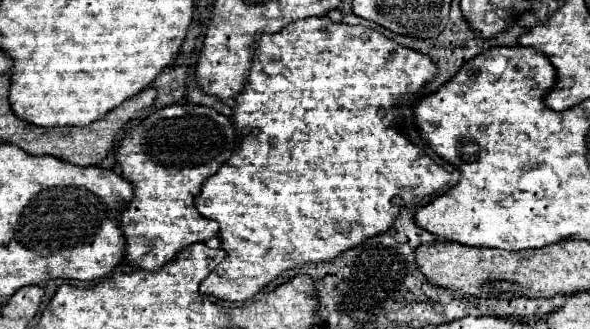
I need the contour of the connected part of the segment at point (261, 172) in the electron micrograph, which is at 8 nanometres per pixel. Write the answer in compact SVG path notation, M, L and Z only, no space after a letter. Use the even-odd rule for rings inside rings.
M304 18L298 22L292 22L290 26L282 28L276 34L264 34L258 42L258 48L254 52L254 62L248 74L248 84L244 92L236 94L236 106L232 108L232 122L236 128L238 136L238 150L236 156L230 156L214 176L210 176L198 198L194 200L196 210L208 218L218 222L218 238L220 238L220 248L226 252L226 258L204 278L200 290L206 296L214 296L218 300L228 300L228 302L244 302L252 298L256 292L260 292L270 280L278 278L284 270L302 266L302 262L324 262L330 258L336 258L344 250L378 236L386 232L400 210L408 204L420 202L422 198L434 194L442 186L446 186L452 178L448 170L444 170L440 164L436 164L430 156L424 154L422 148L414 146L398 128L396 128L396 118L398 118L398 102L406 94L416 94L426 80L430 80L438 72L438 66L426 56L416 50L404 48L386 36L378 34L376 30L364 28L364 26L348 26L342 22L332 22L330 18Z

